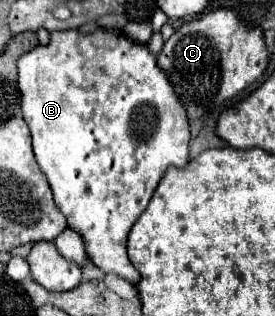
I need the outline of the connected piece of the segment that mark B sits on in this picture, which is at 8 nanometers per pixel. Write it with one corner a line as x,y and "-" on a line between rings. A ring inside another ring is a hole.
98,27
92,33
80,33
78,29
68,29
68,31
52,31
48,45
38,45
38,47
34,47
32,51
28,51
26,55
22,55
18,59
18,87
20,87
20,95
22,95
22,105
20,105
22,117
28,123
30,133
34,133
34,145
32,145
34,147
34,155
36,155
36,161
38,161
42,173
46,175
46,179
48,179
48,183
50,183
50,187
54,191
56,207
68,219
68,227
82,237
84,247
86,247
86,253
88,253
90,261
98,269
102,269
102,271
114,271
120,277
124,277
126,281
130,281
132,285
136,285
140,281
140,273
134,269
134,265
130,263
130,259
126,255
126,237
128,237
132,225
136,223
136,219
144,213
144,209
146,209
152,193
156,191
162,175
166,173
166,169
170,165
174,165
174,167
186,167
188,161
190,161
190,157
188,157
190,121
186,119
186,107
182,107
182,103
178,103
178,95
174,95
174,87
170,87
170,81
168,81
166,71
162,71
158,67
156,55
148,49
148,45
134,43
120,29
104,29
104,27
-
144,107
148,107
148,117
158,117
156,119
156,127
150,129
150,133
146,133
140,127
140,121
138,119
134,119
134,123
132,123
134,111
136,109
144,109

